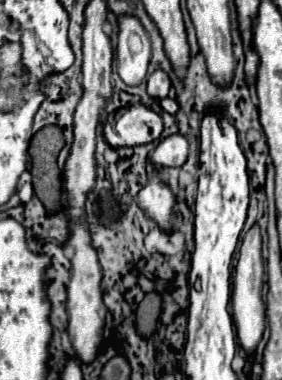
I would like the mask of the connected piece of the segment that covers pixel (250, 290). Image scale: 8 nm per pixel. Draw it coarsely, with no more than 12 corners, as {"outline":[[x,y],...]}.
{"outline":[[254,224],[240,246],[232,316],[254,354],[266,326],[264,260]]}

